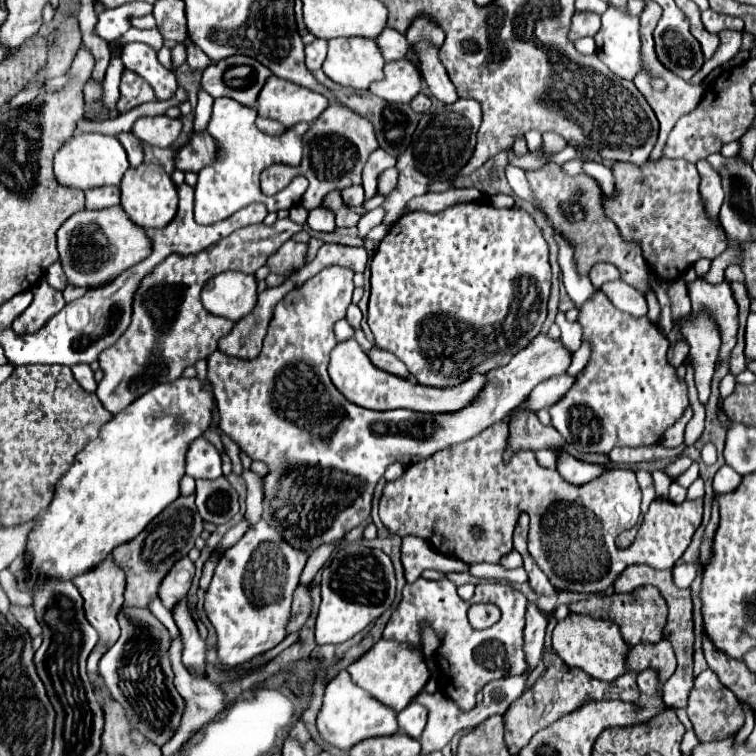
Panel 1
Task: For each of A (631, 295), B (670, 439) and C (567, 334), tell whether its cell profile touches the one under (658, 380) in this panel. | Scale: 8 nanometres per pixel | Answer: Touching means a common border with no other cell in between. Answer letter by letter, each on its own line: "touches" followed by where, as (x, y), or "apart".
A: touches (618, 308)
B: touches (673, 422)
C: touches (581, 330)

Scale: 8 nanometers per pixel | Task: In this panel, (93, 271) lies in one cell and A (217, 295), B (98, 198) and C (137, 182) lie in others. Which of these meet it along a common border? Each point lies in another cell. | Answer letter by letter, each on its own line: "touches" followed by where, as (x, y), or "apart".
A: apart
B: touches (101, 208)
C: touches (130, 219)

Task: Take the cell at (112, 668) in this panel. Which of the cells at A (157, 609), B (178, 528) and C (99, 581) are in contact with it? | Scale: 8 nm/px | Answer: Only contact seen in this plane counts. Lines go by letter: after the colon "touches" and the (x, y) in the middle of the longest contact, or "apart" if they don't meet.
A: touches (161, 624)
B: touches (136, 607)
C: touches (120, 628)

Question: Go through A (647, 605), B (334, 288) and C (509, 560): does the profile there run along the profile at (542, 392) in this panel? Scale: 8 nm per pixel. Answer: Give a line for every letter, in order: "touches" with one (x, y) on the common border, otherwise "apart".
A: apart
B: touches (541, 382)
C: apart

